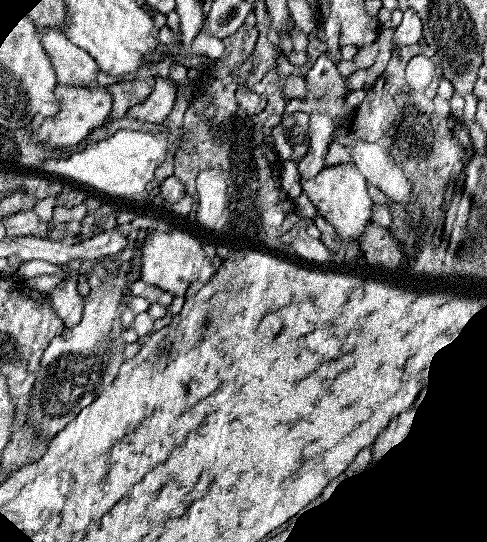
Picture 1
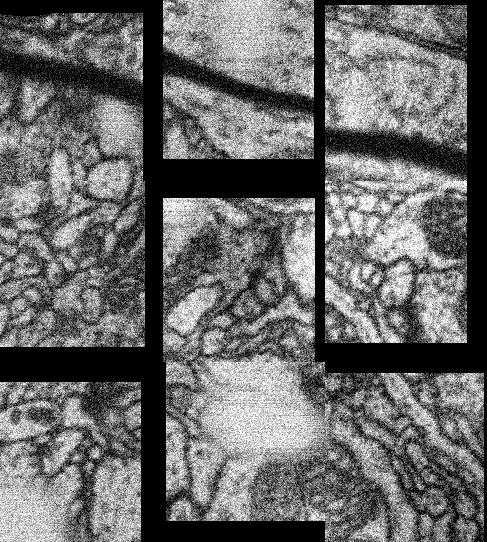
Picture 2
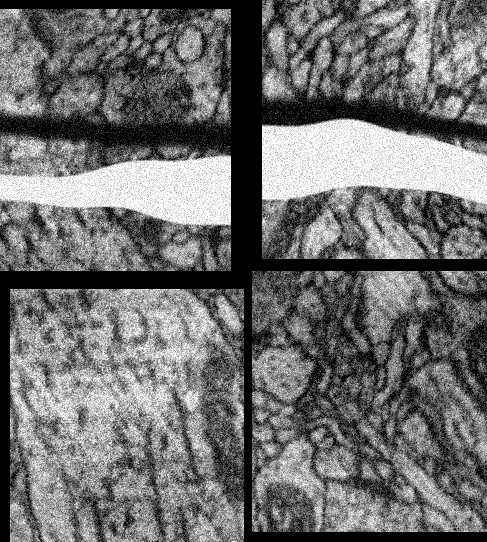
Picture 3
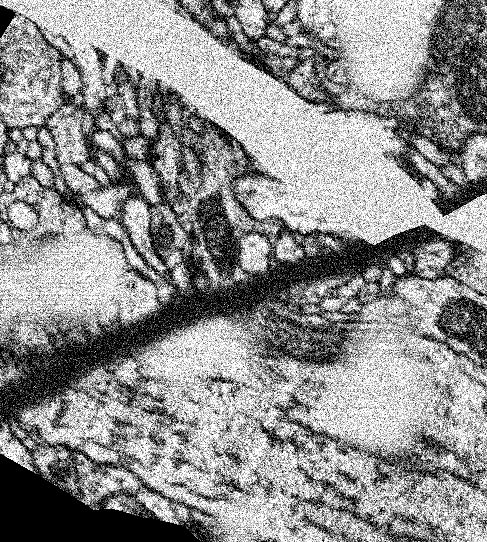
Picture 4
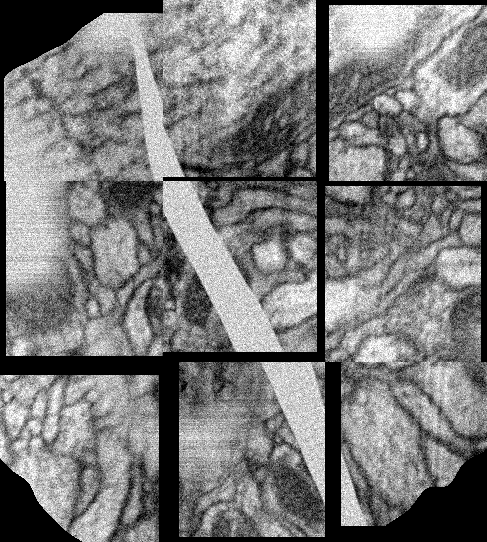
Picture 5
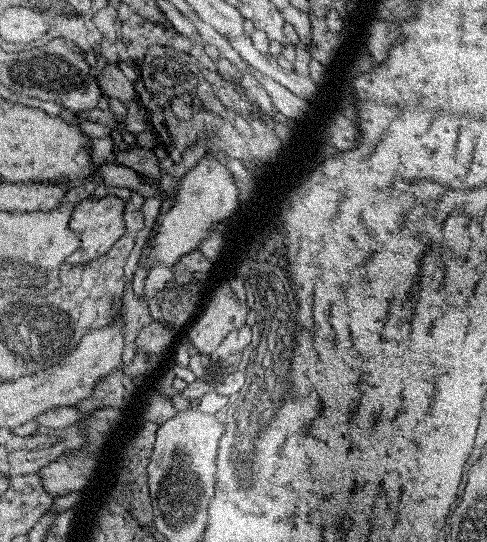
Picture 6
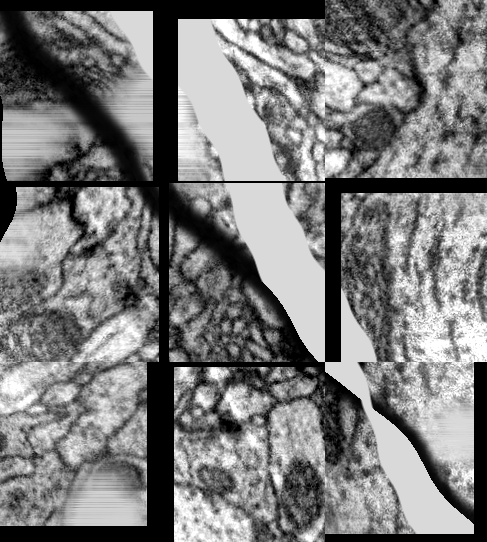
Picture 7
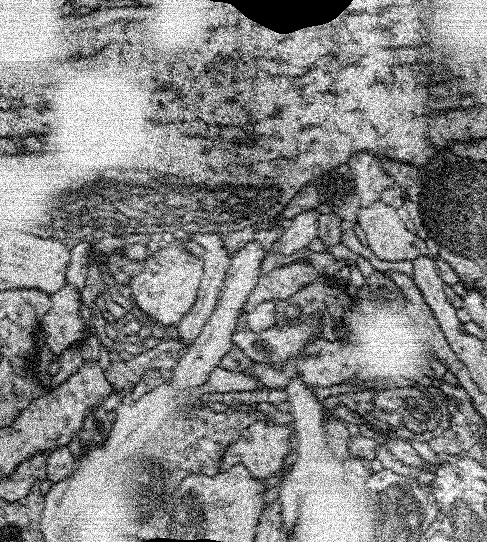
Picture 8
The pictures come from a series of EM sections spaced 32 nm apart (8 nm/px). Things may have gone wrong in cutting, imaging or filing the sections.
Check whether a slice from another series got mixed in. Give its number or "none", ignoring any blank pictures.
none

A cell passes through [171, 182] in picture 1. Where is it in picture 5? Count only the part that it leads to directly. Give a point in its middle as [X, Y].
[303, 247]

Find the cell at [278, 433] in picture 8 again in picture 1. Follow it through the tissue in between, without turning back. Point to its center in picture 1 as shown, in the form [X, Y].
[80, 109]

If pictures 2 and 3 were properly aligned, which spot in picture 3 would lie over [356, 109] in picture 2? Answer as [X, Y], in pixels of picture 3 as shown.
[93, 467]

